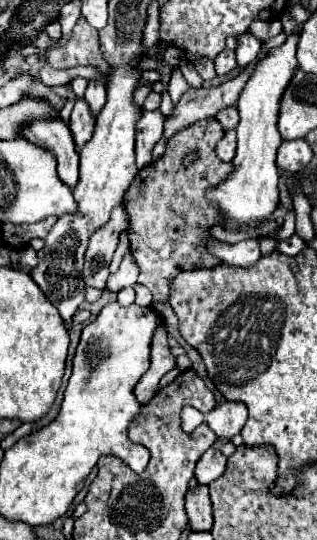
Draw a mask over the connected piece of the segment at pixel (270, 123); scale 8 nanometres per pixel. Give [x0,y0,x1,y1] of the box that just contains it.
[205,34,297,232]

